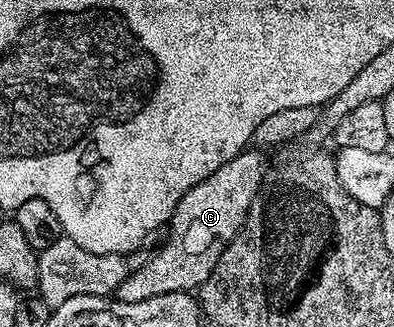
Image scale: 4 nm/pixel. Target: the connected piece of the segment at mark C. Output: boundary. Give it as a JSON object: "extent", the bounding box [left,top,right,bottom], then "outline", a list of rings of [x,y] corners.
{"extent":[115,151,266,303],"outline":[[[245,151],[230,159],[230,163],[218,167],[214,175],[202,179],[202,183],[190,187],[190,191],[182,195],[167,226],[168,242],[159,246],[145,265],[129,272],[116,289],[115,300],[138,303],[154,295],[196,291],[210,279],[214,263],[218,263],[225,247],[240,234],[256,194],[266,180],[264,157],[252,152]]]}

